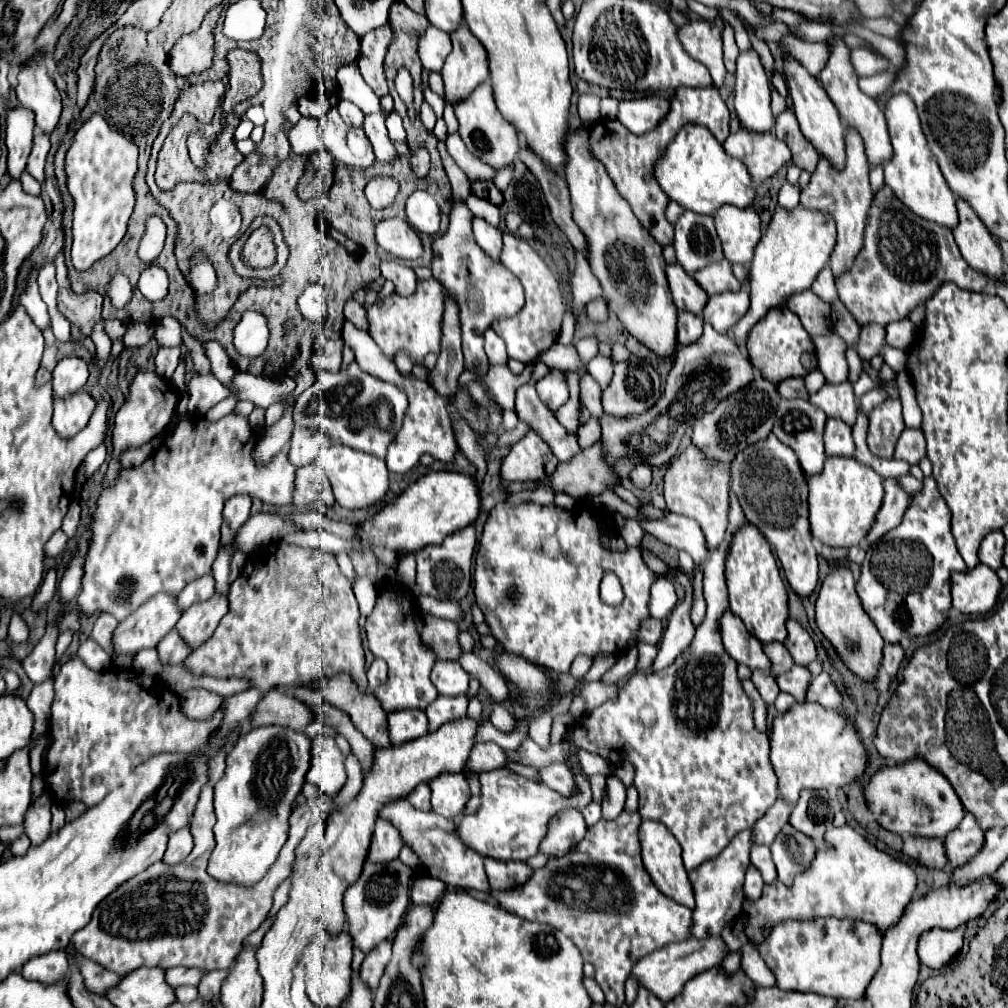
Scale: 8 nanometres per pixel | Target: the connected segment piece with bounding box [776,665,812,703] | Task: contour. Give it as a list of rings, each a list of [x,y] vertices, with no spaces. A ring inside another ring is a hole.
[[[794,665],[790,671],[782,673],[776,677],[776,683],[780,687],[780,691],[784,693],[790,693],[796,701],[804,701],[804,687],[808,687],[810,683],[810,671],[806,667],[800,667],[800,665]]]

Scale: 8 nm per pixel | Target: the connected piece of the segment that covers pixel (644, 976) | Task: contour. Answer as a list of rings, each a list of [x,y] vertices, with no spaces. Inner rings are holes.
[[[720,937],[704,939],[704,941],[688,939],[682,943],[670,943],[668,947],[654,951],[652,955],[646,955],[644,959],[638,959],[636,965],[632,967],[632,977],[638,981],[640,987],[645,987],[666,1003],[666,1001],[674,999],[676,995],[680,995],[680,991],[684,989],[684,983],[688,979],[692,979],[692,975],[718,967],[722,963],[724,955],[726,955],[726,943]]]

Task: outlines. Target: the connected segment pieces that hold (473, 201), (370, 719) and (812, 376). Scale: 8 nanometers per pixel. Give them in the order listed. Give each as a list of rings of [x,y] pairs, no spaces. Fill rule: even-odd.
[[[470,193],[470,197],[466,199],[466,205],[468,205],[468,209],[470,209],[476,217],[484,217],[484,219],[488,219],[488,223],[492,223],[492,225],[498,227],[498,223],[500,223],[500,211],[498,211],[496,205],[492,205],[492,203],[486,201],[486,199],[476,197],[474,193]]]
[[[338,675],[336,679],[328,679],[324,683],[310,683],[308,687],[320,689],[334,707],[346,711],[352,723],[374,745],[392,747],[386,731],[386,711],[380,707],[380,703],[376,703],[374,695],[360,695],[360,691],[348,683],[348,675]]]
[[[810,371],[806,377],[804,377],[804,383],[806,383],[806,389],[810,393],[816,393],[822,385],[824,385],[824,377],[820,375],[820,371]]]

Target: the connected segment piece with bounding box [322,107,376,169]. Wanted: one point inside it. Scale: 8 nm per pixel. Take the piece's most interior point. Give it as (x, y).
(355, 150)

